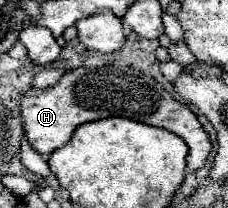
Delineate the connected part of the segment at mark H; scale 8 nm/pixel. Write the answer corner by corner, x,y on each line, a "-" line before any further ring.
114,64
102,68
82,66
66,72
50,88
30,88
22,96
20,116
28,142
36,152
46,156
52,154
56,148
62,148
80,124
102,120
108,116
124,116
178,134
190,148
188,152
190,170
200,170
212,150
206,130
202,128
198,116
186,104
174,100
152,76
144,76
136,68
122,68

